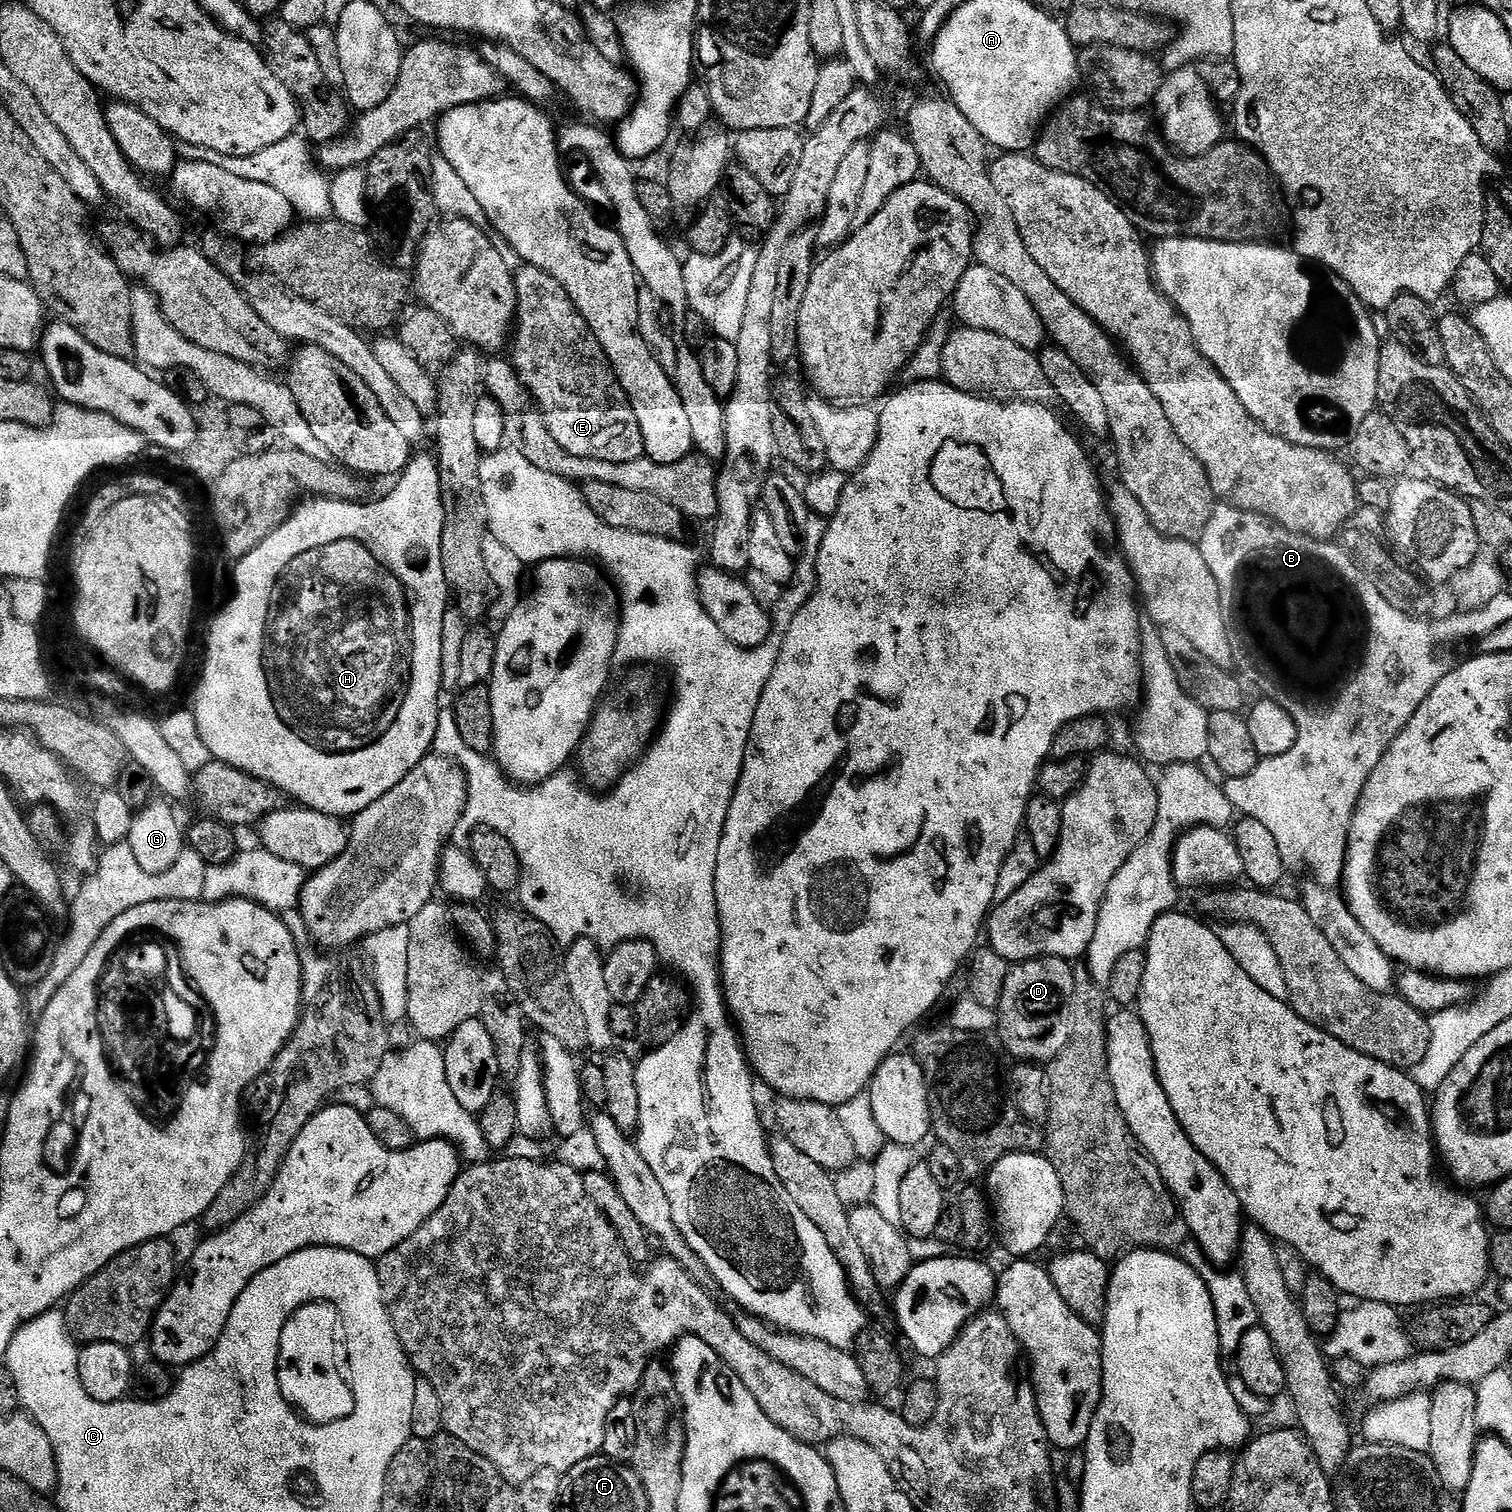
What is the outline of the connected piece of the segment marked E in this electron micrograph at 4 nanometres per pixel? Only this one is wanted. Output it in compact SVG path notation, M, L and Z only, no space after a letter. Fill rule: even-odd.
M524 266L515 273L516 278L516 298L518 307L516 310L516 322L514 328L514 339L510 344L510 363L515 368L516 373L520 375L520 380L524 383L525 388L528 389L533 401L537 404L541 415L544 418L544 424L550 430L550 434L557 439L558 444L562 446L567 453L574 454L575 457L596 458L599 461L606 462L628 462L634 461L638 457L644 455L644 439L641 436L638 420L633 412L632 404L628 400L627 394L623 386L617 380L615 372L611 368L608 361L608 356L602 350L602 346L596 340L596 335L593 334L591 328L588 326L588 321L585 320L584 315L576 309L576 304L570 298L570 294L565 290L561 284L554 279L548 272L543 272L540 268L533 268L531 266Z

